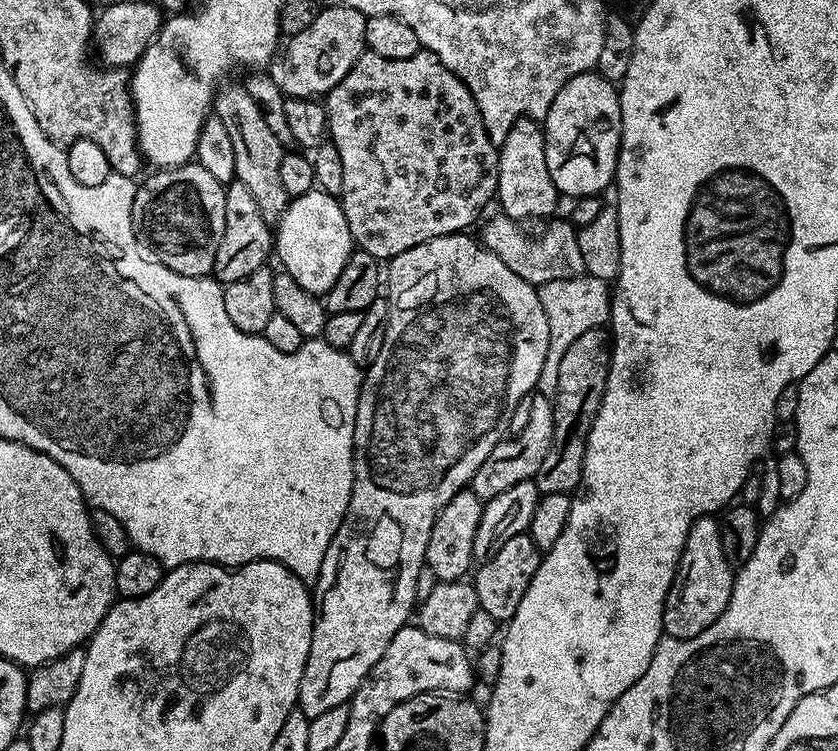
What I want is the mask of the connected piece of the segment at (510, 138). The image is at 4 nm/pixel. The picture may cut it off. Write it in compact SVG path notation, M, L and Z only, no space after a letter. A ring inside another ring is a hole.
M528 117L519 119L499 145L499 180L496 200L503 215L517 222L526 218L548 218L555 212L560 195L546 168L545 140L541 125Z

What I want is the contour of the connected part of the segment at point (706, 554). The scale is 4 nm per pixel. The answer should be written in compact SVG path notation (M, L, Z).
M715 515L698 518L686 534L680 565L664 603L663 635L673 640L689 640L709 628L726 610L732 597L733 565L722 550L720 520Z

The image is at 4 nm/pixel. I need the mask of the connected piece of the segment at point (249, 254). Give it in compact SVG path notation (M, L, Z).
M234 180L225 187L226 198L226 230L223 231L222 242L218 242L218 250L214 258L211 275L221 285L238 282L238 278L246 278L246 274L254 274L254 270L265 267L274 252L274 236L254 196L250 194L244 183Z

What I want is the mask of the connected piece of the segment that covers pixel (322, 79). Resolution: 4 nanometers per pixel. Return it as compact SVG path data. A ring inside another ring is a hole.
M346 6L321 7L314 22L310 22L302 34L287 41L288 45L283 45L278 59L271 65L270 75L278 90L293 100L327 97L329 90L342 82L357 58L366 51L366 24L366 17L358 10Z

